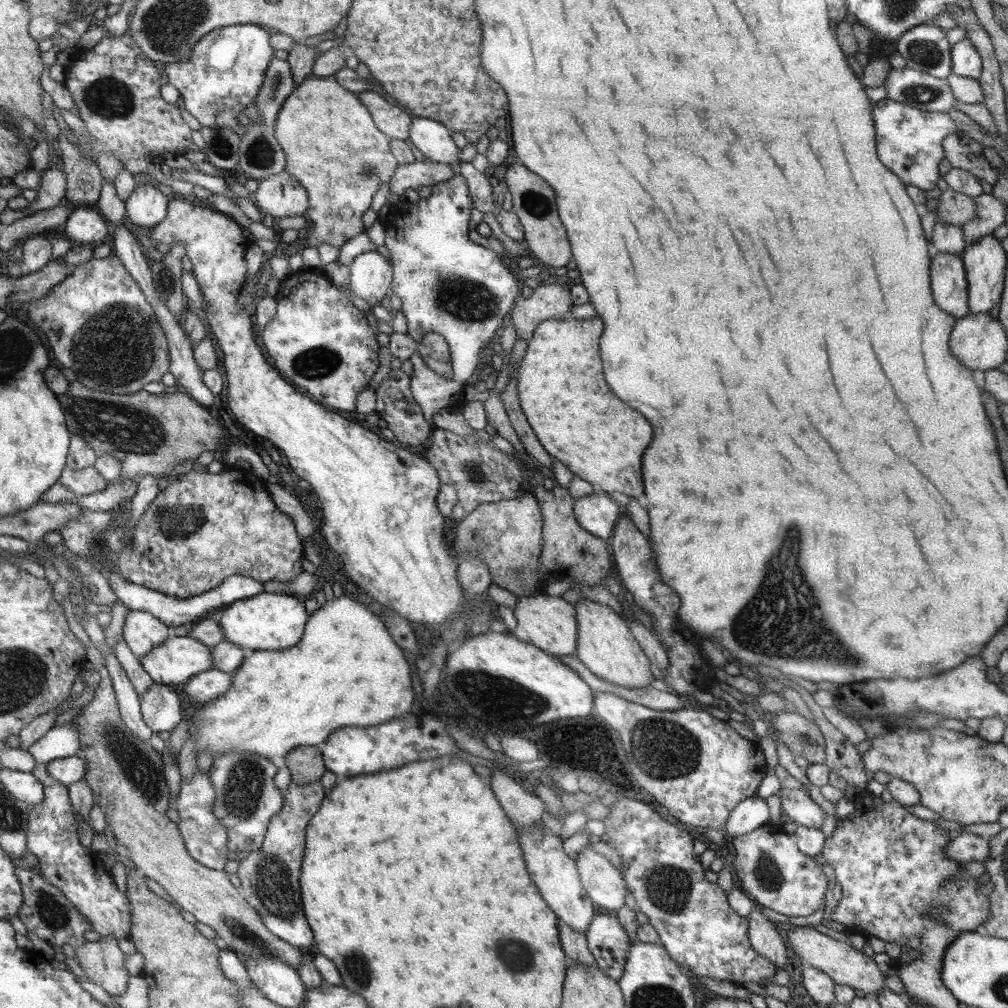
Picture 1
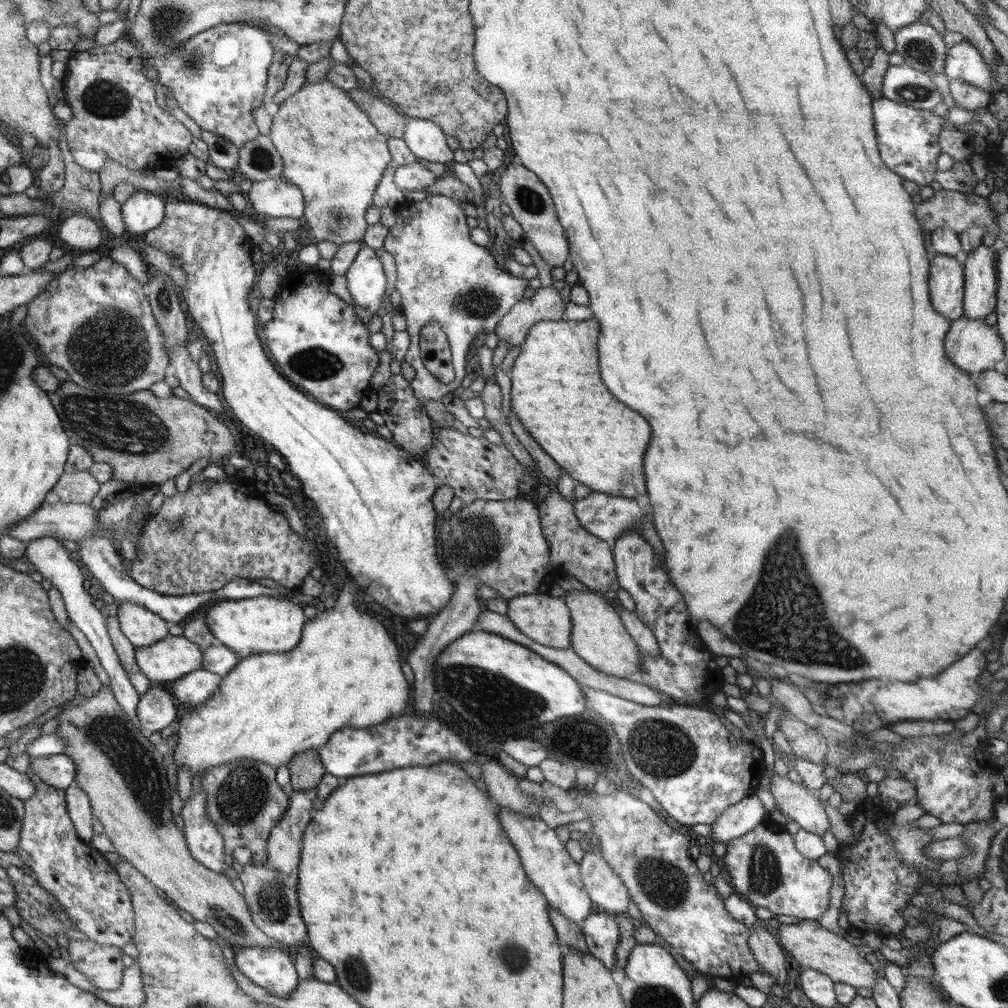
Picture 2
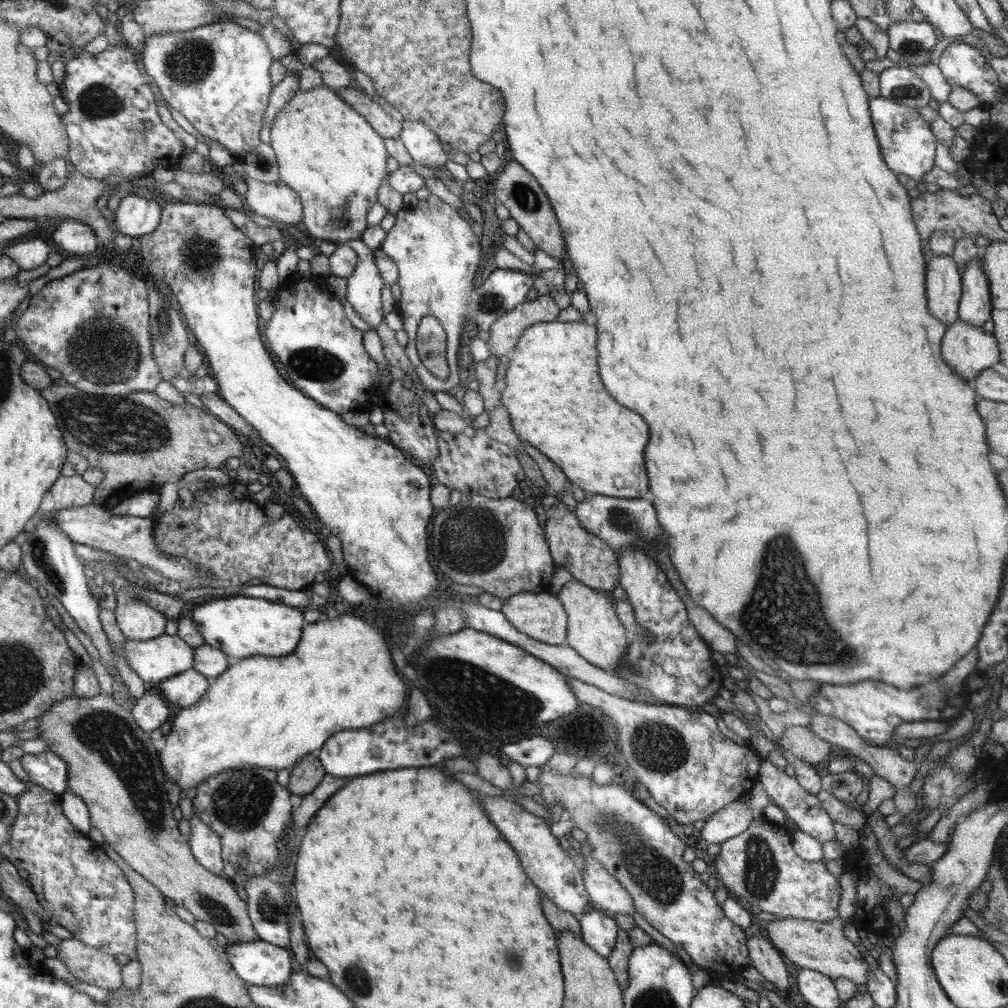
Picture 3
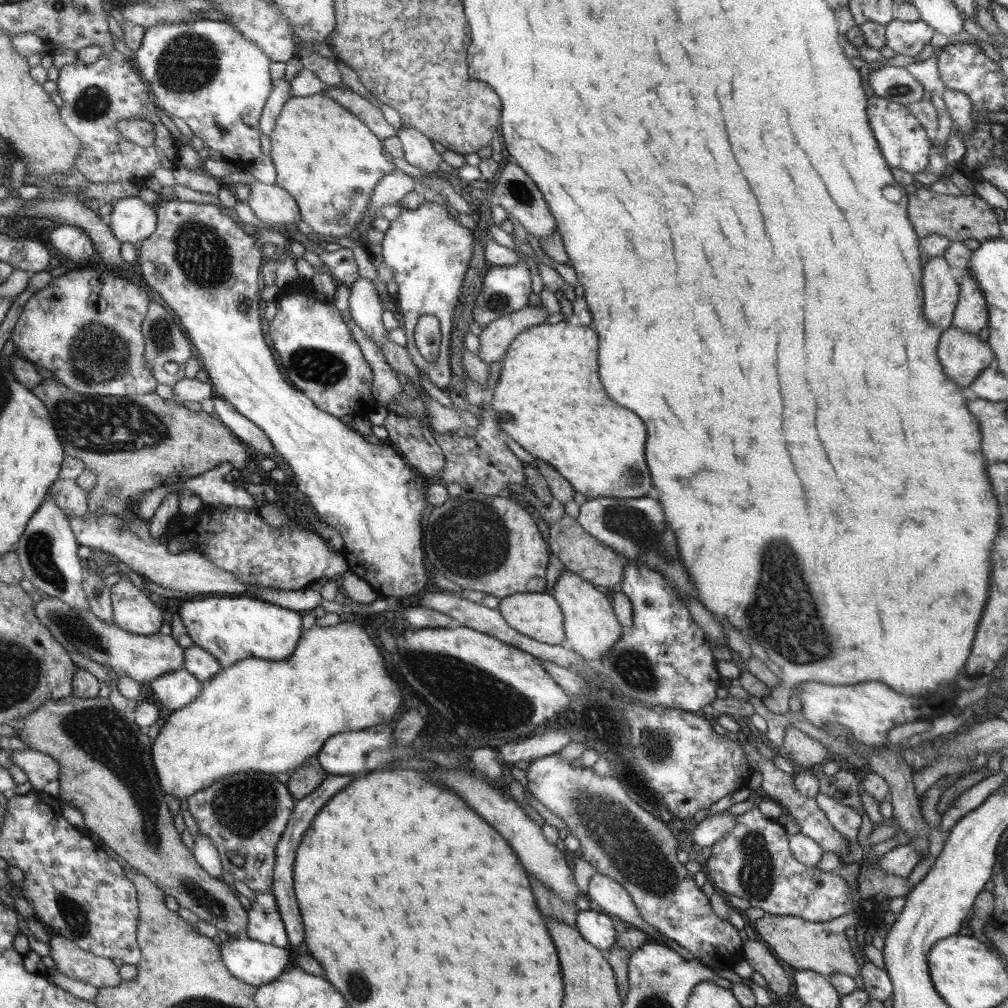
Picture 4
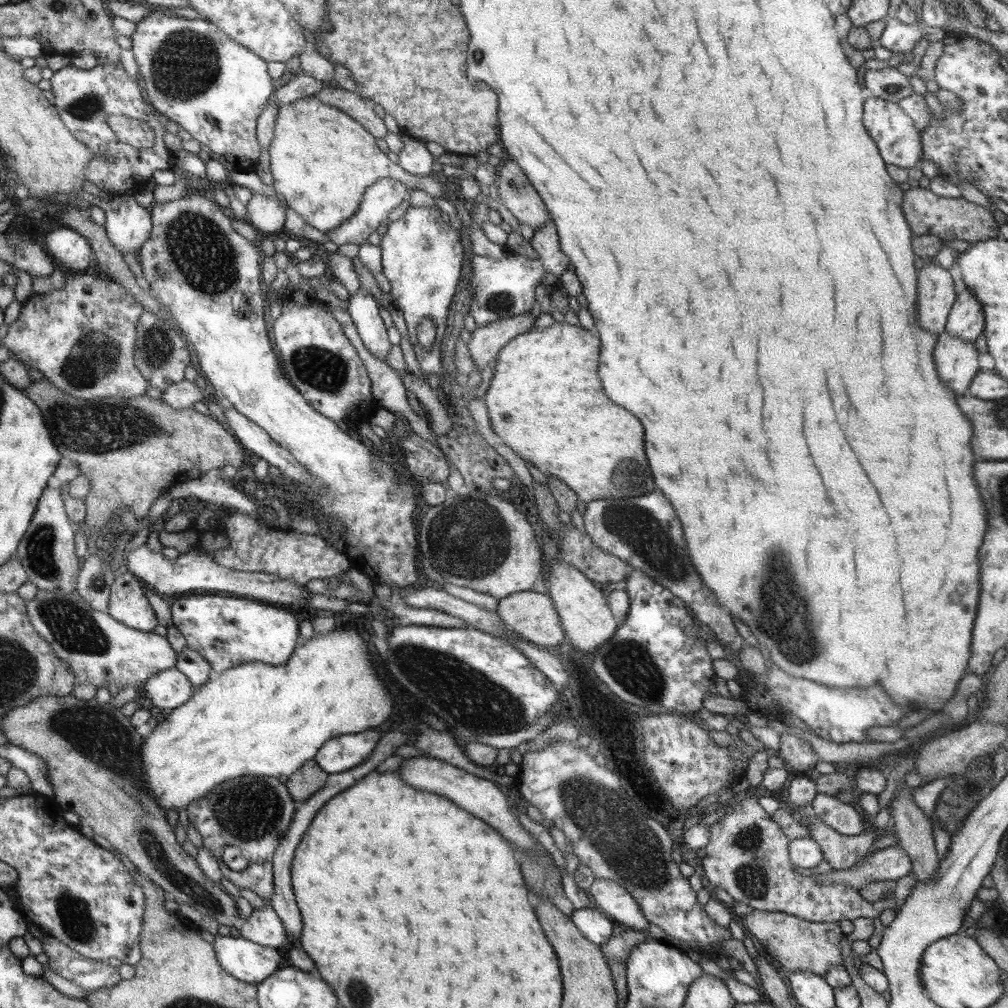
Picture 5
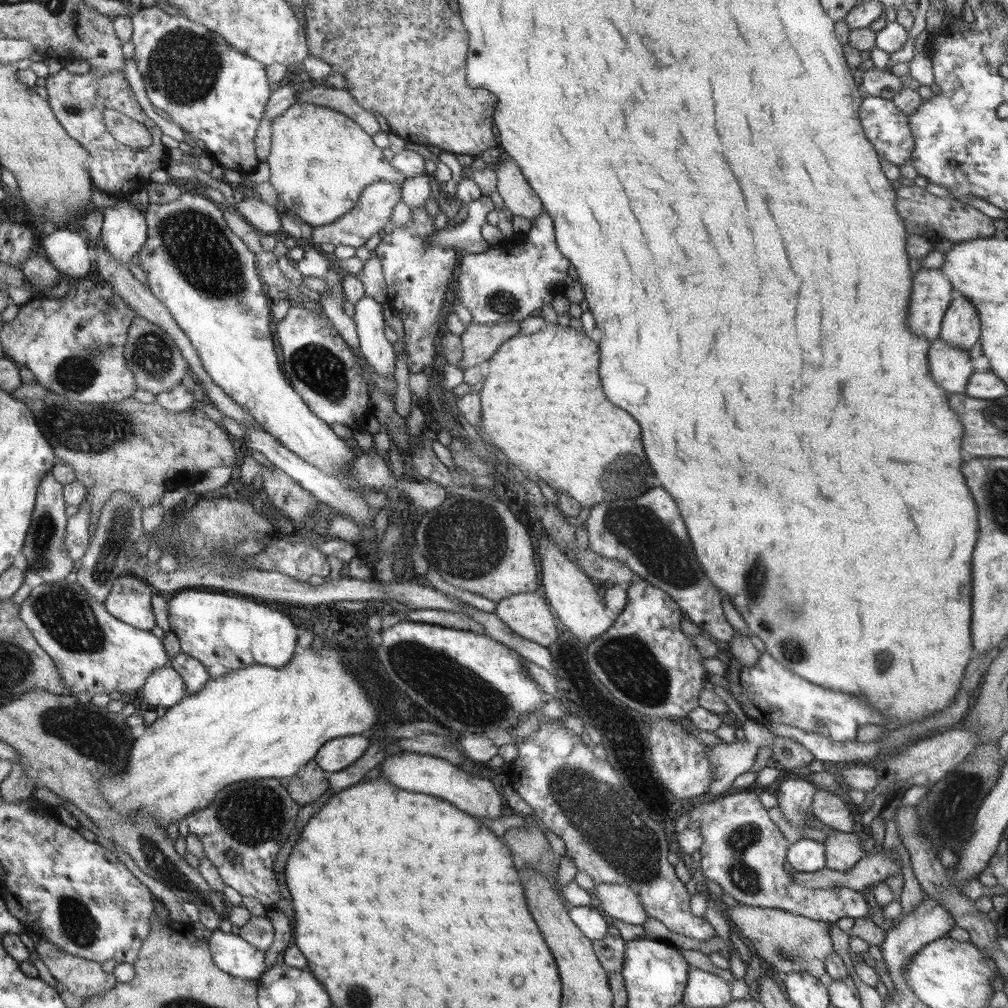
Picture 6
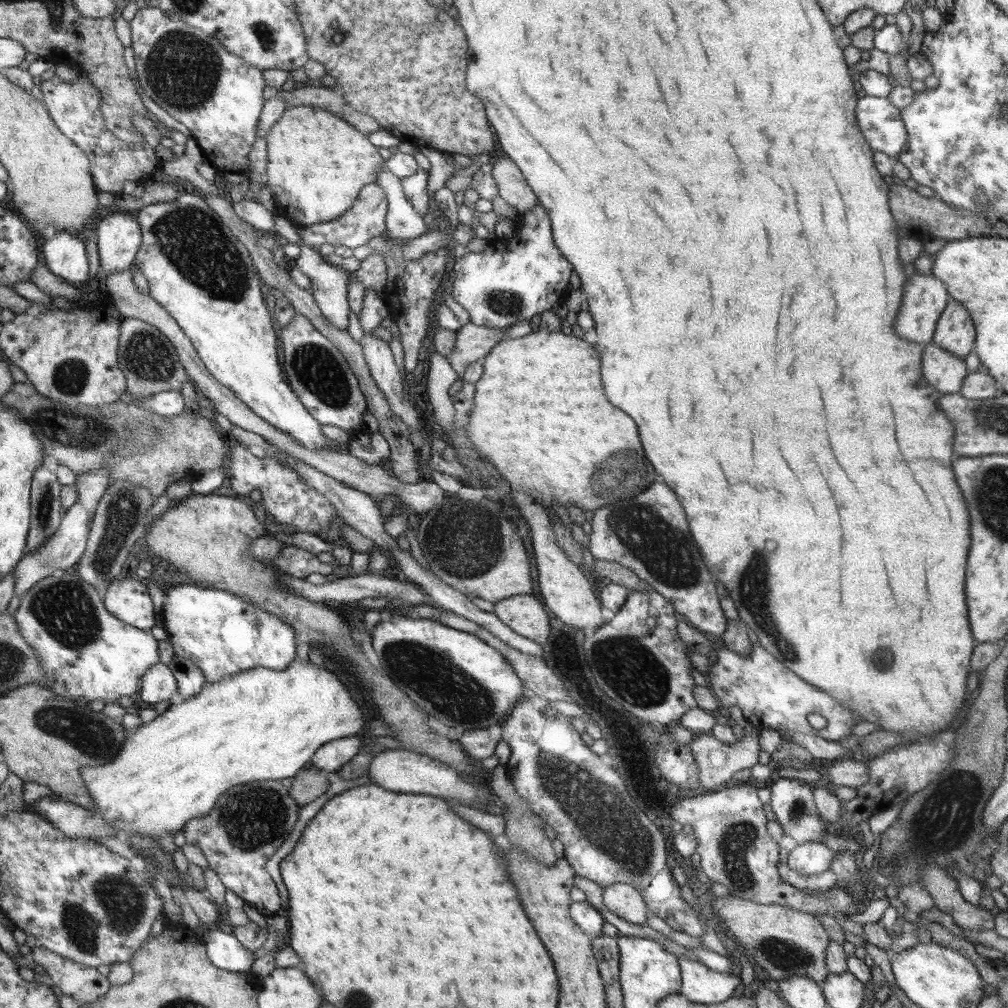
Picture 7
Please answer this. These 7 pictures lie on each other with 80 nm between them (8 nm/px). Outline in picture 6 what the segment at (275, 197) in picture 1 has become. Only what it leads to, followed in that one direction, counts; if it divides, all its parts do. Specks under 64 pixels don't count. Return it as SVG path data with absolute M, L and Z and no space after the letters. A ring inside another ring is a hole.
M257 195L237 202L235 208L244 217L244 220L266 235L283 228L278 211Z

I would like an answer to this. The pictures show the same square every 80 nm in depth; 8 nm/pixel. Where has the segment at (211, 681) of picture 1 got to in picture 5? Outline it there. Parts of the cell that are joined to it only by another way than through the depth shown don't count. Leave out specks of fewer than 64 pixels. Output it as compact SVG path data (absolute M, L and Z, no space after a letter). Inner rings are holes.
M177 667L157 672L142 685L152 704L161 710L174 710L188 702L194 686Z

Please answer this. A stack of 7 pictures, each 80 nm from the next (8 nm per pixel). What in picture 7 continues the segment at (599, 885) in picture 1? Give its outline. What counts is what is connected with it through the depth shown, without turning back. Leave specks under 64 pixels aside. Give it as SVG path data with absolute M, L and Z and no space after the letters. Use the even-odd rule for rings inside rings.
M616 883L603 887L603 904L632 924L646 924L646 920L651 916L641 892L629 884Z

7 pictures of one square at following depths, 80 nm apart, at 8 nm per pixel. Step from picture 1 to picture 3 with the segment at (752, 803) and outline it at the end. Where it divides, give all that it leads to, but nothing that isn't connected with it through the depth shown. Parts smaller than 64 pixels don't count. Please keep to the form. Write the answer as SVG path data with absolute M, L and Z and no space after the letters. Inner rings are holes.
M734 801L714 813L700 831L702 840L706 840L708 845L722 844L746 830L752 818L762 814L762 810L748 809L745 804L746 802Z

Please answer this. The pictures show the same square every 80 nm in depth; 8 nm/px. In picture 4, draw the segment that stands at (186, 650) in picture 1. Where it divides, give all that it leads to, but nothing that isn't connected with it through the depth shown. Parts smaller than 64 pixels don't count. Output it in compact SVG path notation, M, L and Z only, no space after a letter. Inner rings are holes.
M48 595L34 607L38 621L45 625L52 637L57 638L66 651L82 653L86 658L107 666L116 674L118 680L123 674L132 677L136 682L148 683L158 676L181 669L185 662L185 650L176 643L172 636L161 633L152 636L140 636L123 629L116 623L102 622L90 612L78 612L62 600Z

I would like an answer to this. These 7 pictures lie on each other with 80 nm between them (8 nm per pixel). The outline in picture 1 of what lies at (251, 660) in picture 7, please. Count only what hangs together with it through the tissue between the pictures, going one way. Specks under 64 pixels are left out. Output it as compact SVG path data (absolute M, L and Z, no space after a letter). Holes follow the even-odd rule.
M262 592L253 598L238 600L226 608L220 609L217 624L221 626L224 639L240 647L242 651L282 651L297 647L301 643L304 624L308 619L308 612L299 598L286 594L270 594Z

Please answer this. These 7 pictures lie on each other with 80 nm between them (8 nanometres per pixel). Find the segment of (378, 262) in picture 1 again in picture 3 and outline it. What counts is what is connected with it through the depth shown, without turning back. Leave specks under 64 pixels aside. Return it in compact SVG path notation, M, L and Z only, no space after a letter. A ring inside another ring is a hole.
M362 239L350 240L345 244L357 252L355 272L347 278L346 298L359 317L372 331L376 331L385 316L380 298L385 285L376 267L374 251L370 250Z

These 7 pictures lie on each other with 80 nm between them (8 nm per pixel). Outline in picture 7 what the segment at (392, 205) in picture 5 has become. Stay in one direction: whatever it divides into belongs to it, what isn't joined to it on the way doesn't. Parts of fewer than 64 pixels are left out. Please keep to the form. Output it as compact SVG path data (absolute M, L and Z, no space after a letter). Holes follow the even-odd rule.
M376 182L367 184L361 190L360 198L356 200L349 211L337 219L325 223L299 227L302 242L308 247L319 248L323 244L346 246L352 250L368 245L374 238L386 235L387 200L385 192Z

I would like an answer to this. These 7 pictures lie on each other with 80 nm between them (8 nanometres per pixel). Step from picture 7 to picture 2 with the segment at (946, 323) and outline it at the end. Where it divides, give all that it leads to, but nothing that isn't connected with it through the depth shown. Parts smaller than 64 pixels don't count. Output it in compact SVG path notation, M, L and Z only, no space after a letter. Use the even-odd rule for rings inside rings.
M980 243L973 252L961 258L964 275L963 316L970 320L986 318L997 303L996 246Z

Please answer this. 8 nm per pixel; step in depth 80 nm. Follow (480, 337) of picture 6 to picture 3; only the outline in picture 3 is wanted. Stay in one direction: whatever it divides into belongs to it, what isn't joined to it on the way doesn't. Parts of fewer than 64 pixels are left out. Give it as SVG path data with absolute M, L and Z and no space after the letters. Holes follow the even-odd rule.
M552 290L549 295L539 295L534 301L519 304L496 320L493 327L488 329L490 336L487 346L491 356L507 356L528 326L556 320L561 309L554 302L554 292Z

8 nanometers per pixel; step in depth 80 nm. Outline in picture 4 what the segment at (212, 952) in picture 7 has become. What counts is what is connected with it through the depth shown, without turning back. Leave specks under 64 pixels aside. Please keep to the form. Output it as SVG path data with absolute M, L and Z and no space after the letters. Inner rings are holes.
M234 936L222 941L221 957L230 973L255 987L275 981L294 965L291 948Z

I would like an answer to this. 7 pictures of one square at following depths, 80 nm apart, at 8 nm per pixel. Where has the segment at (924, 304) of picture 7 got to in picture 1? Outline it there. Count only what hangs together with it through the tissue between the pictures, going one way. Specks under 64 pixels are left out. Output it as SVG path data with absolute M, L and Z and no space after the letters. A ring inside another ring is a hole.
M940 252L931 259L929 269L934 302L950 316L968 315L968 281L960 255Z

